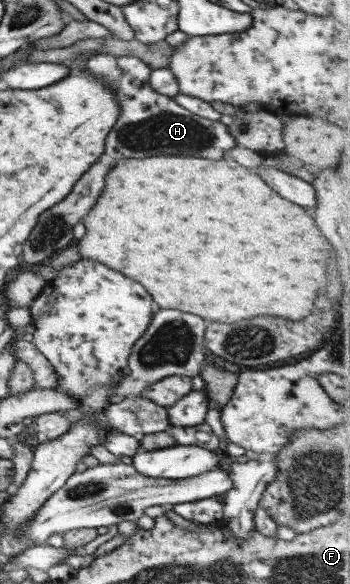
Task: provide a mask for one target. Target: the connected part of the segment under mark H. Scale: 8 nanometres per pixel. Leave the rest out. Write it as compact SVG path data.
M110 51L106 53L94 53L89 56L89 59L86 59L85 62L85 70L81 72L89 73L95 78L99 78L100 80L105 80L109 86L111 86L112 90L115 90L115 96L117 96L117 102L119 102L120 109L120 118L116 120L116 125L112 130L110 130L110 134L106 137L105 142L105 154L108 156L112 156L115 160L120 160L120 158L148 158L148 156L196 156L196 158L210 158L210 160L224 160L226 159L225 152L231 148L234 148L237 143L232 138L232 134L228 131L228 126L224 125L221 121L213 121L206 118L201 118L200 116L192 114L192 111L186 110L182 108L171 96L164 96L159 92L156 92L151 85L150 75L153 69L151 66L148 66L143 60L132 55L132 56L116 56L112 55Z

